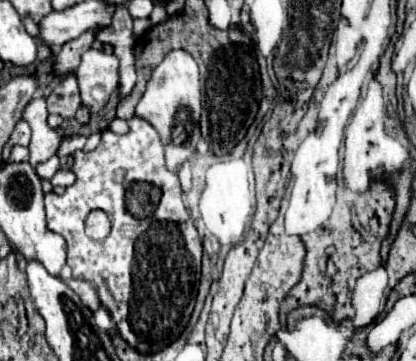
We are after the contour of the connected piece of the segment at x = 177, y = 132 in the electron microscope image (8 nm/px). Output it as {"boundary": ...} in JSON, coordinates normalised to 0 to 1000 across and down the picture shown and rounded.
{"boundary":[[[445,136],[411,141],[373,191],[363,219],[353,224],[349,258],[325,302],[329,319],[353,330],[382,368],[387,396],[397,407],[401,463],[425,474],[425,463],[459,440],[469,424],[478,368],[478,313],[483,313],[483,247],[478,247],[478,186],[459,147]]]}

